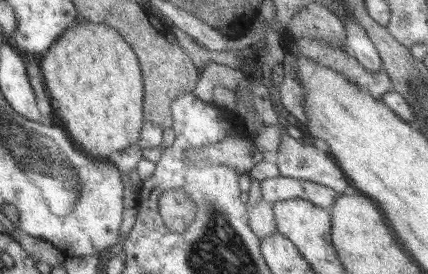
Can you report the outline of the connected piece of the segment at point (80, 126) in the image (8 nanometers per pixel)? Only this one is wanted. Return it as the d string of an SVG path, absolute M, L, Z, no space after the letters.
M79 20L73 27L63 31L55 45L43 55L43 61L39 65L45 87L51 95L56 123L65 128L69 138L73 143L79 144L87 156L109 159L111 153L123 151L138 143L145 122L143 75L137 54L113 26Z

